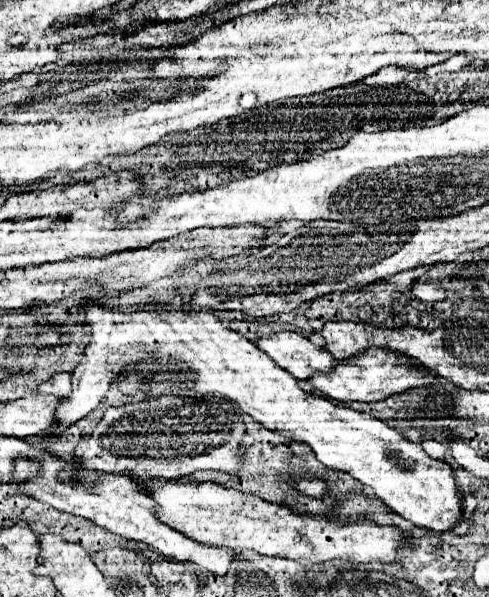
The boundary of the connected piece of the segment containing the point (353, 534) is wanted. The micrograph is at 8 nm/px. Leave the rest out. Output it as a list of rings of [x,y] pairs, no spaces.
[[[147,481],[149,495],[157,501],[157,517],[171,529],[207,547],[251,549],[269,557],[293,559],[305,567],[341,559],[345,563],[397,563],[397,551],[407,537],[397,527],[381,527],[373,521],[343,523],[325,517],[307,517],[287,505],[267,503],[255,495],[225,489],[217,483],[189,481]]]

